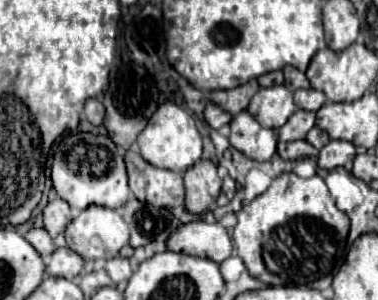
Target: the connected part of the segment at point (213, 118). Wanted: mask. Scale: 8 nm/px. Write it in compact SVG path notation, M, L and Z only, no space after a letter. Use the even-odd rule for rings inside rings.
M207 104L207 108L205 108L205 120L207 120L207 124L209 124L211 128L221 128L221 126L229 124L231 118L233 118L233 116L231 116L229 112L221 110L221 108L215 106L215 104Z

